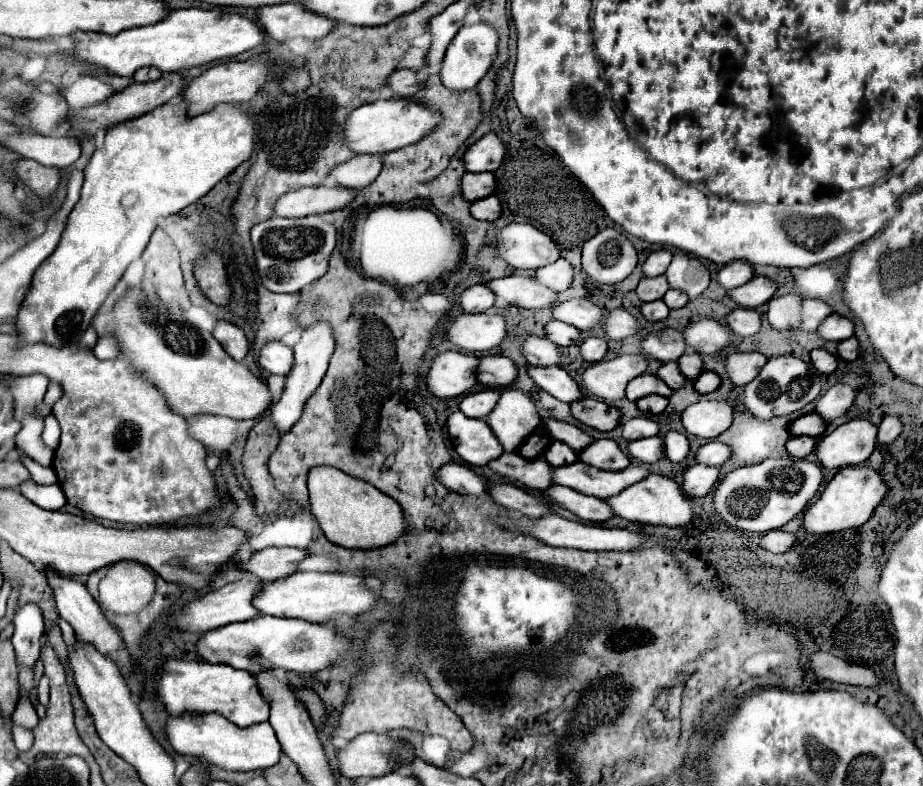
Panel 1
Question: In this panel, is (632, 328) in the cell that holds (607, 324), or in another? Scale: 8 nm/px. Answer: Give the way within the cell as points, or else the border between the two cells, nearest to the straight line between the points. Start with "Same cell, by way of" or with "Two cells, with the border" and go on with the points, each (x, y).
Same cell, by way of (620, 329)

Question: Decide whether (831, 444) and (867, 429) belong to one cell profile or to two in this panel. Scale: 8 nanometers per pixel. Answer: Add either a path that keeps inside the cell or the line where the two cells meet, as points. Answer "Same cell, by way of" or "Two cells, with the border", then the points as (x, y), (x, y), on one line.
Same cell, by way of (848, 435)

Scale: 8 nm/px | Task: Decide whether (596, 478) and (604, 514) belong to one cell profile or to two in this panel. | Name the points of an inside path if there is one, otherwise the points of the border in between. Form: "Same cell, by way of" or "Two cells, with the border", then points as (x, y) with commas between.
Two cells, with the border (553, 484), (571, 487), (572, 489), (579, 491), (580, 493), (584, 493), (584, 495), (591, 495), (597, 497), (598, 499), (604, 500)

